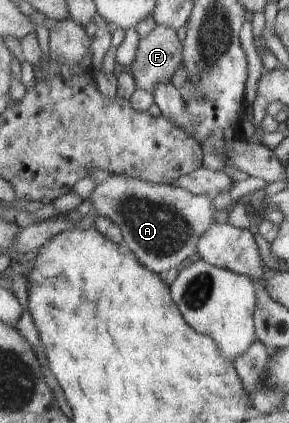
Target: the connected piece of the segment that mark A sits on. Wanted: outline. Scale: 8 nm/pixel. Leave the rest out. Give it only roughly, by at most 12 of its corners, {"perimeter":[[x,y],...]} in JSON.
{"perimeter":[[112,174],[92,212],[161,277],[198,252],[211,198]]}

